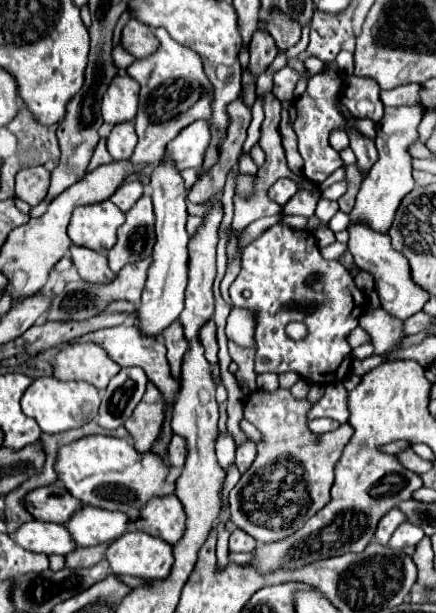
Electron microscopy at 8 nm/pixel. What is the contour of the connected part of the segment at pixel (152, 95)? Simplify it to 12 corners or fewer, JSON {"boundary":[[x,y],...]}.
{"boundary":[[164,28],[126,70],[142,88],[134,164],[210,118],[202,58]]}

